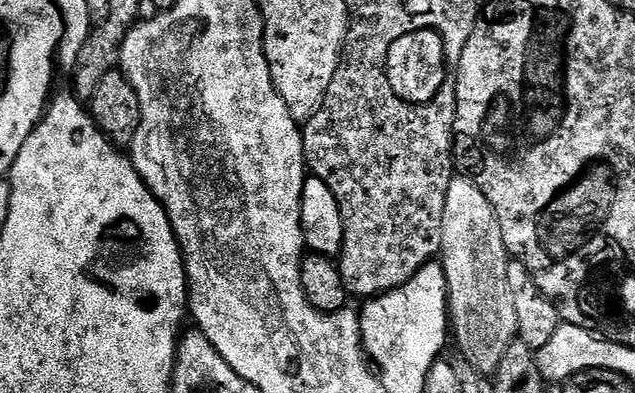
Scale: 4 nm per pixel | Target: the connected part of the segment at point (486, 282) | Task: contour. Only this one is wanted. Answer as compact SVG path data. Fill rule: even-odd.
M454 176L447 188L439 258L445 267L445 279L449 285L449 321L452 337L457 337L457 346L461 349L458 350L460 357L465 358L467 364L471 364L481 375L491 376L499 368L503 352L507 352L507 348L517 338L515 304L511 304L511 292L507 288L507 268L511 259L505 251L503 232L487 196L479 192L470 178Z

